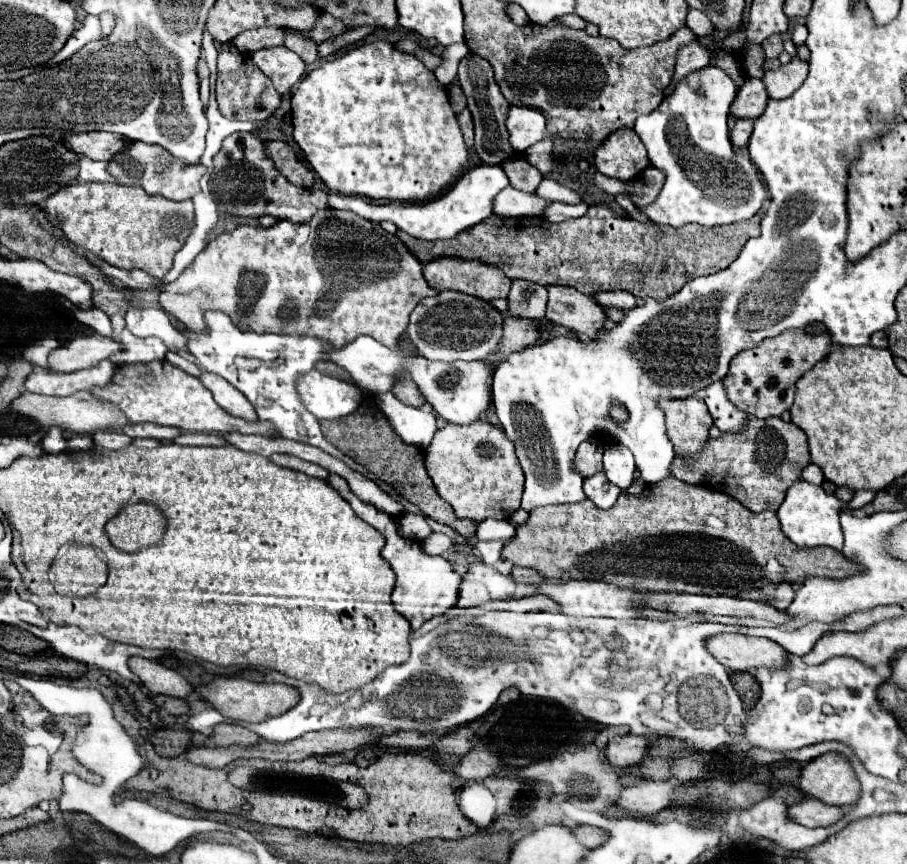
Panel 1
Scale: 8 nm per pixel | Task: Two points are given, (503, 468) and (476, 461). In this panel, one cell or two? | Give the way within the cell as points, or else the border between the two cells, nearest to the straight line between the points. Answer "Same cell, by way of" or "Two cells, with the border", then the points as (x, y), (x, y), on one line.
Same cell, by way of (488, 468)

